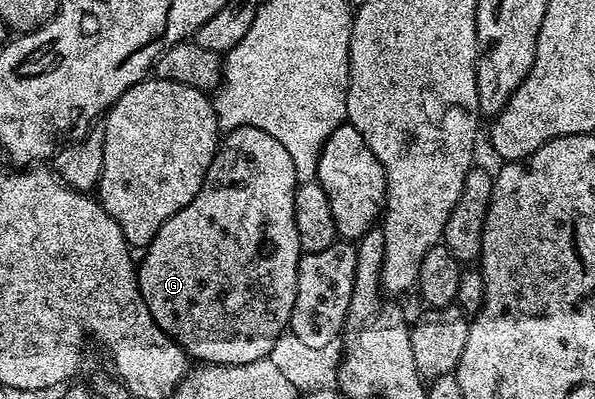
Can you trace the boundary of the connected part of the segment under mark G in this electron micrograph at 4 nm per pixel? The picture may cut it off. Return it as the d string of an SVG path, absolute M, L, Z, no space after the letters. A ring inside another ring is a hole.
M236 127L227 132L220 140L220 146L216 149L216 156L206 169L206 177L202 181L202 189L154 237L154 241L143 252L144 260L138 263L138 278L140 292L146 301L146 309L150 309L150 317L158 321L158 325L180 348L193 360L201 364L220 364L222 366L246 365L247 362L258 361L260 358L269 358L274 349L275 342L281 334L289 330L288 322L294 309L294 297L298 285L298 265L300 264L301 250L298 241L298 225L294 225L294 197L298 180L294 173L294 161L290 161L290 153L286 153L285 147L270 137L270 133L262 133L262 129L253 127Z

